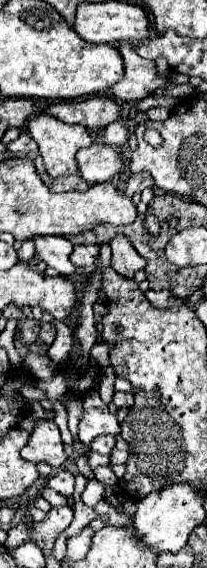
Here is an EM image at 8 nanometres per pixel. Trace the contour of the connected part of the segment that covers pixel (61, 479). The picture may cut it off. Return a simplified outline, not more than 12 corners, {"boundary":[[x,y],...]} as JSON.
{"boundary":[[66,469],[48,479],[48,487],[72,497],[74,475]]}

